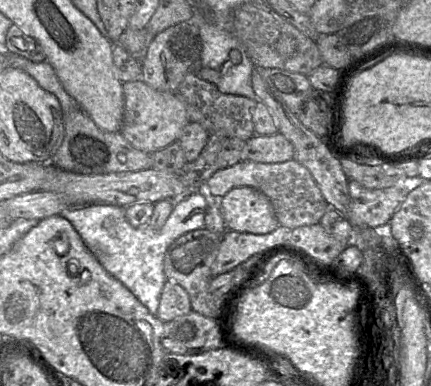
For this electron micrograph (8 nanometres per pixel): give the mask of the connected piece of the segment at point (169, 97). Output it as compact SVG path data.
M137 80L123 83L123 95L121 133L133 147L152 154L178 141L189 119L177 93L157 91L144 81Z

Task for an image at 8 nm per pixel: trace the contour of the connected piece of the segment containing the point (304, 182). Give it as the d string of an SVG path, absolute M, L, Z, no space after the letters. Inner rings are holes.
M294 159L281 163L240 161L217 170L198 192L208 195L212 201L219 201L231 189L243 186L252 187L265 194L273 205L279 225L291 230L320 223L328 209L328 203L308 169Z

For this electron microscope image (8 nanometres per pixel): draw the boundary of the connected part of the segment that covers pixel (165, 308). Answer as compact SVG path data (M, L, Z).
M167 280L161 292L156 316L163 322L169 322L192 311L187 291L175 281Z

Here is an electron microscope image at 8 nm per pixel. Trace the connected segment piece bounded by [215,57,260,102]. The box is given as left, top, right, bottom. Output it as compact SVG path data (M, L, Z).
M241 57L239 64L224 60L220 68L220 81L215 85L221 93L244 96L258 102L260 100L253 90L251 81L253 69L254 64L248 57Z

